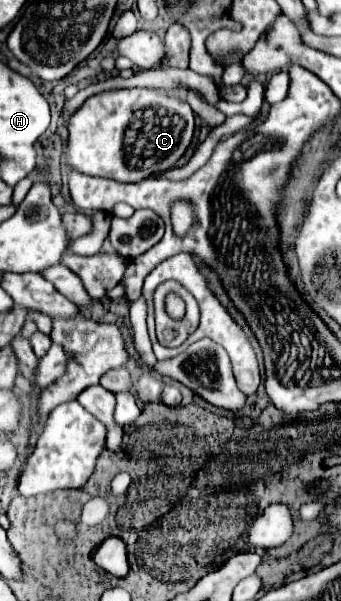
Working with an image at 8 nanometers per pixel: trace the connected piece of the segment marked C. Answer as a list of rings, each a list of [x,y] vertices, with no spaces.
[[[115,89],[89,97],[69,119],[67,165],[85,175],[137,183],[177,165],[195,129],[189,103],[155,89]]]

